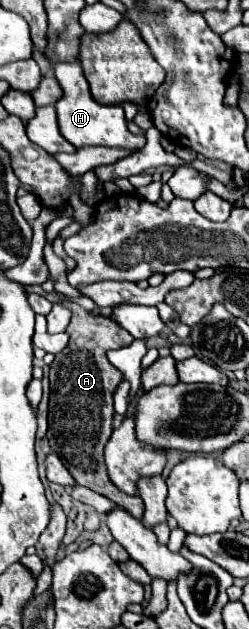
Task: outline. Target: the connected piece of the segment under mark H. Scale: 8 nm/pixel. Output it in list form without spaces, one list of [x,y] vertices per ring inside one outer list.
[[[78,61],[74,63],[56,63],[54,75],[62,87],[62,99],[56,103],[58,127],[66,141],[70,141],[76,149],[88,145],[104,145],[104,147],[122,147],[122,149],[142,149],[146,145],[146,137],[136,137],[128,131],[124,111],[120,105],[100,105],[92,99],[88,81],[84,79],[82,67]]]

